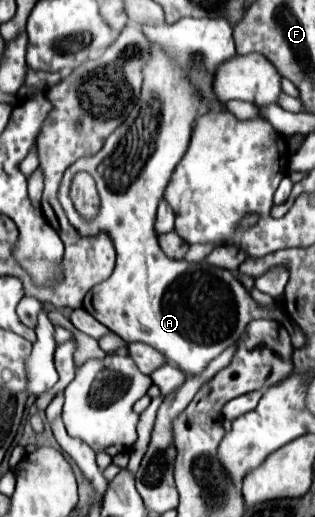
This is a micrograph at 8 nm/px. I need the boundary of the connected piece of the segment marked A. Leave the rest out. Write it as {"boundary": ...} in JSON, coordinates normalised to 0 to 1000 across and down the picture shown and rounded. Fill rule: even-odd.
{"boundary":[[[489,89],[483,108],[457,132],[457,166],[451,166],[451,186],[432,197],[425,213],[413,217],[406,232],[381,240],[330,275],[324,290],[305,302],[254,306],[235,313],[197,344],[190,356],[190,395],[229,426],[229,437],[248,449],[343,449],[362,464],[368,480],[368,518],[349,538],[330,545],[305,549],[279,565],[279,584],[273,600],[330,631],[343,631],[356,642],[368,642],[381,654],[400,662],[457,662],[495,673],[527,696],[552,708],[565,708],[578,720],[603,727],[635,727],[660,704],[698,689],[730,665],[749,665],[794,619],[806,615],[870,615],[895,619],[895,596],[876,588],[863,600],[857,596],[819,596],[813,584],[794,576],[781,557],[749,542],[737,526],[717,526],[717,553],[711,553],[711,518],[667,515],[654,507],[603,511],[590,503],[546,503],[533,499],[508,476],[502,476],[502,456],[489,445],[495,433],[495,402],[502,391],[521,379],[521,368],[533,360],[533,348],[565,317],[565,309],[584,302],[603,279],[603,259],[610,259],[610,232],[622,228],[622,217],[635,209],[635,193],[610,186],[610,162],[571,143],[571,132],[546,128],[546,120],[527,112],[527,104]],[[241,333],[279,333],[311,364],[317,375],[317,406],[292,426],[260,422],[229,387],[222,387],[222,360],[229,344]]]}

